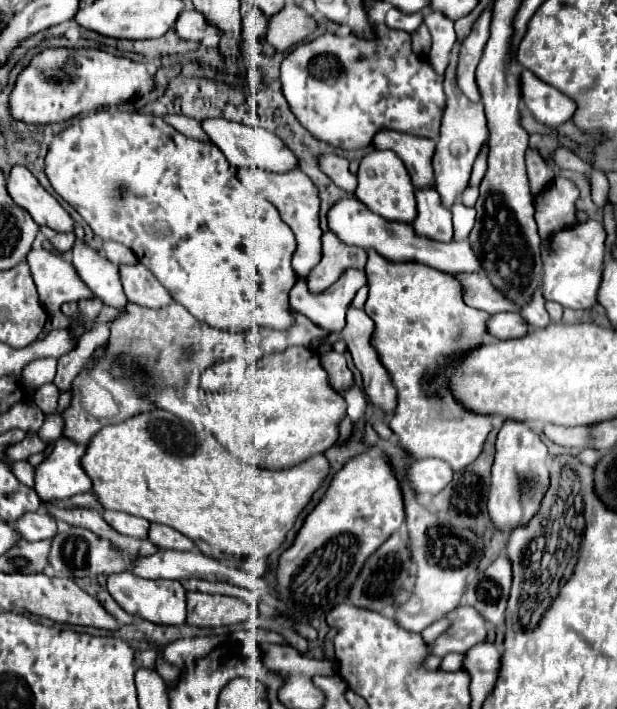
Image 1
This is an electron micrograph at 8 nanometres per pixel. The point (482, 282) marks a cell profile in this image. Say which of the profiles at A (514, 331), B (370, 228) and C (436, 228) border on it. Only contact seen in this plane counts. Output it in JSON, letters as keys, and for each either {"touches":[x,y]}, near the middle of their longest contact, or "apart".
{"A":{"touches":[506,311]},"B":{"touches":[469,274]},"C":"apart"}

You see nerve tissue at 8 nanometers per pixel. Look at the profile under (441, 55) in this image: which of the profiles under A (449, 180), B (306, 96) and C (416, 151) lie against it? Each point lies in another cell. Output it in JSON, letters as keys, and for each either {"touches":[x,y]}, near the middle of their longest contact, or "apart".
{"A":{"touches":[449,56]},"B":{"touches":[434,68]},"C":"apart"}

